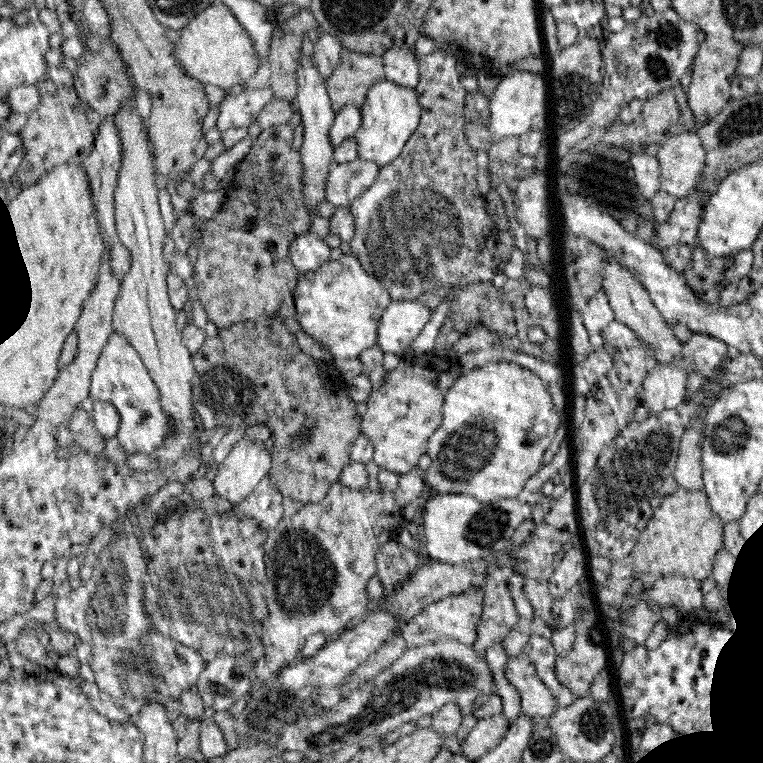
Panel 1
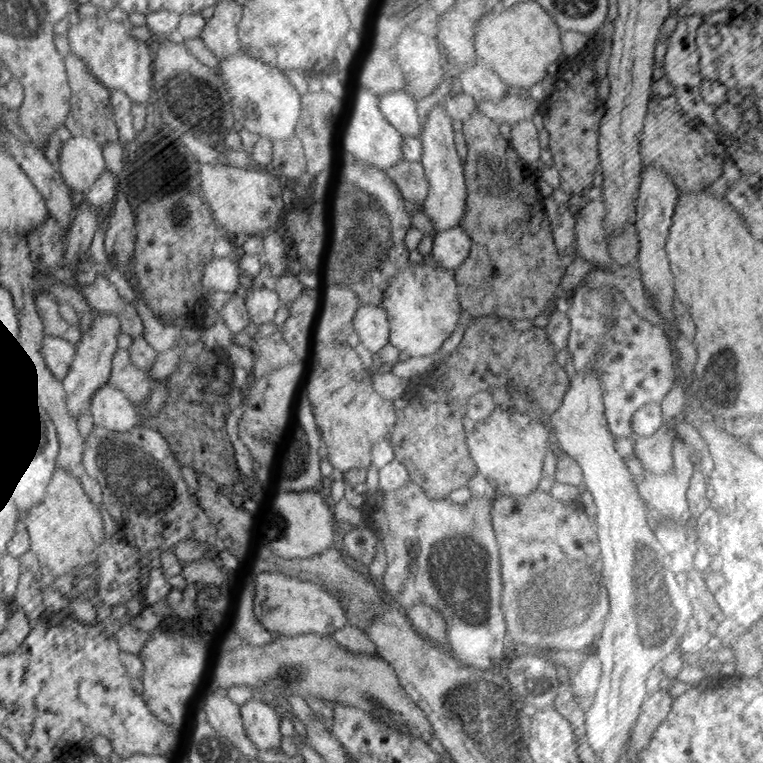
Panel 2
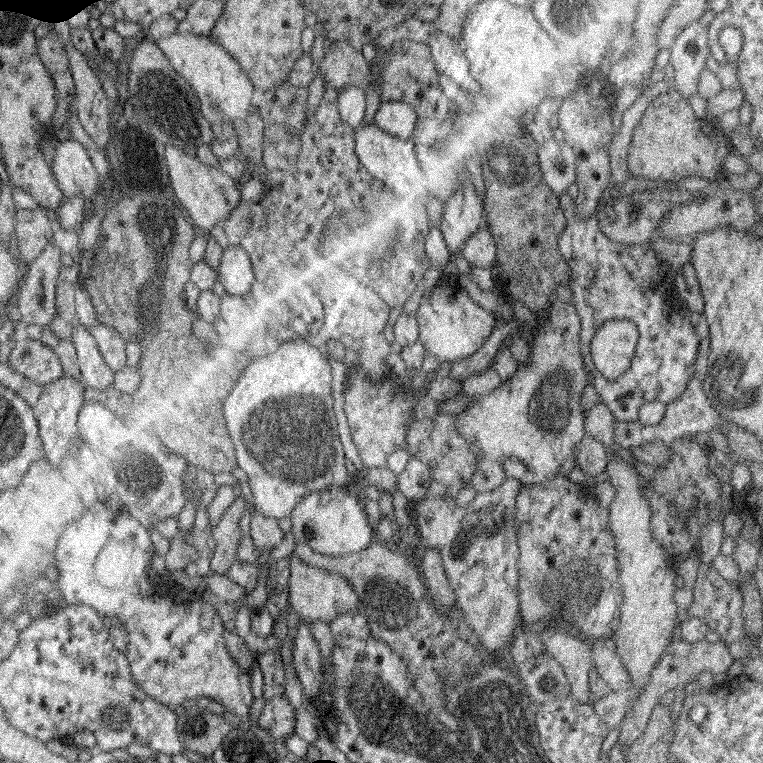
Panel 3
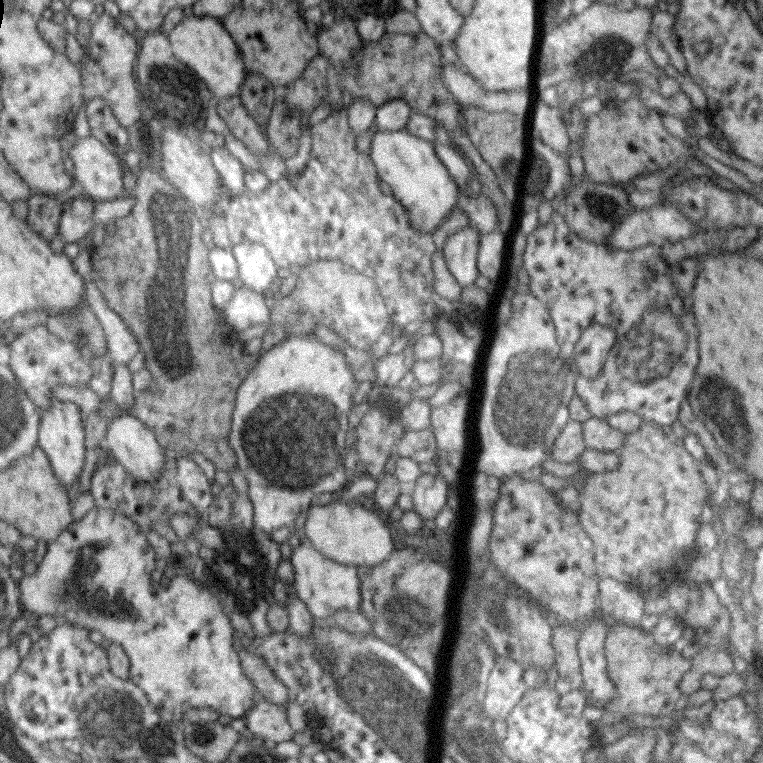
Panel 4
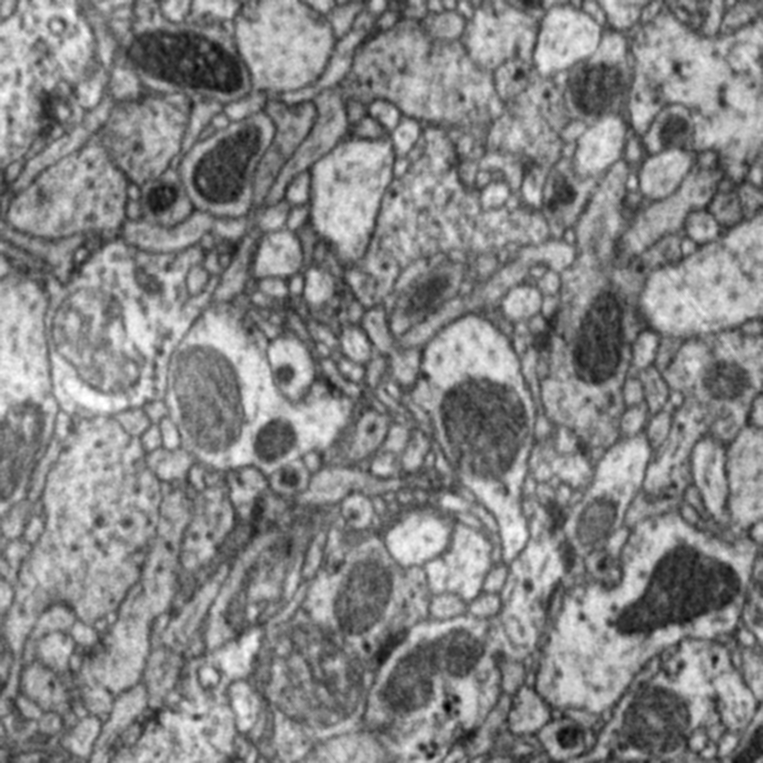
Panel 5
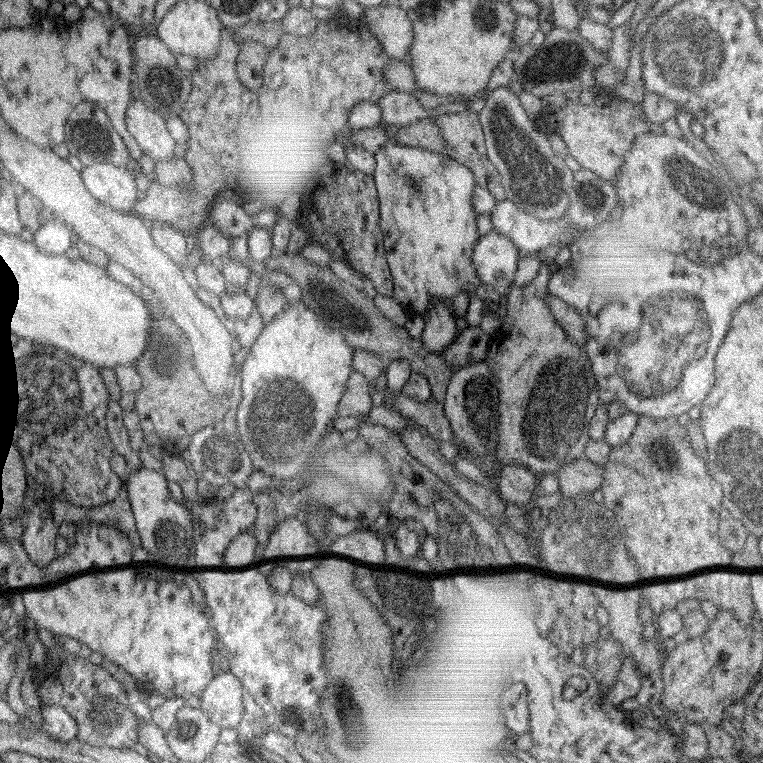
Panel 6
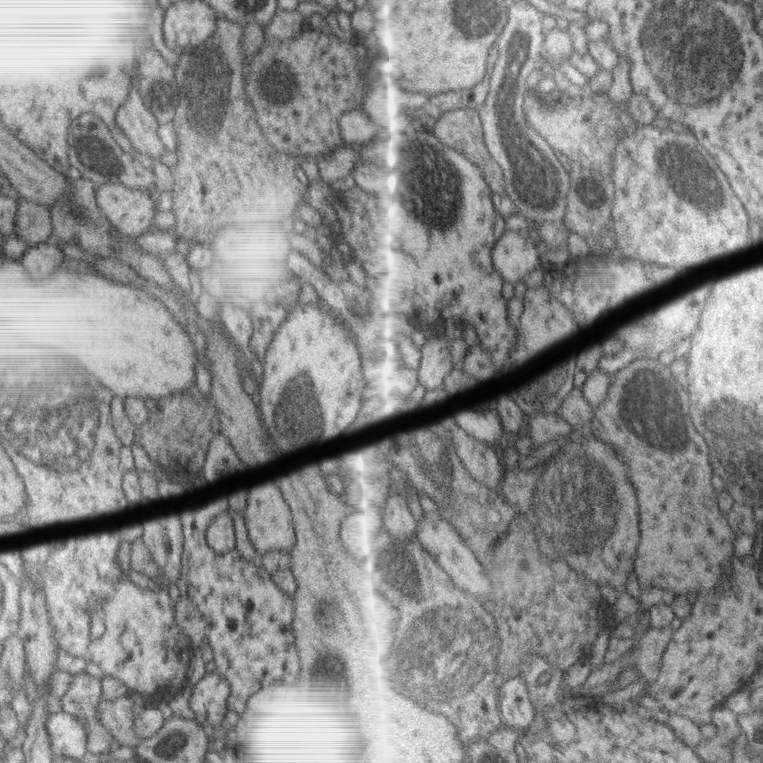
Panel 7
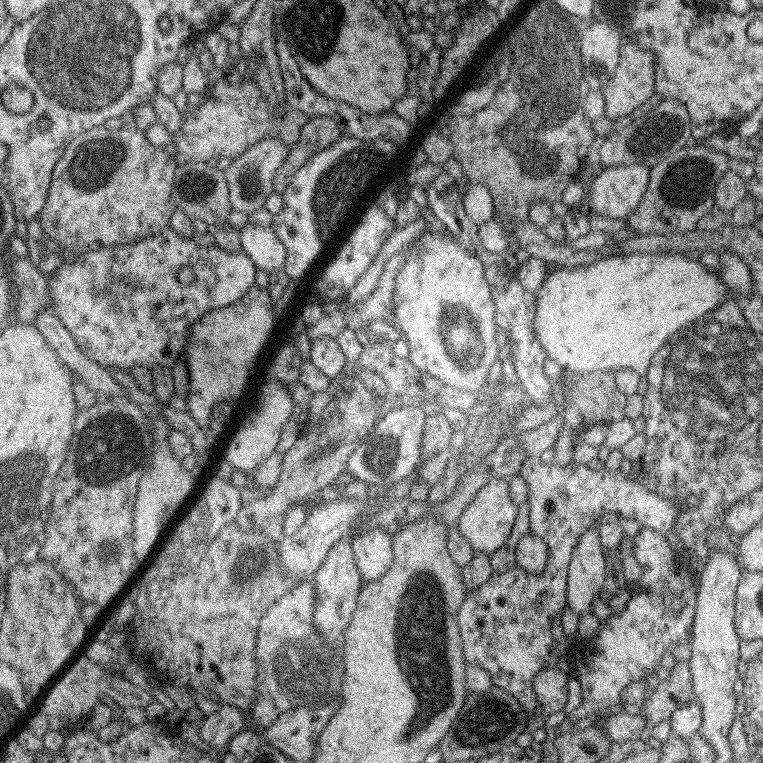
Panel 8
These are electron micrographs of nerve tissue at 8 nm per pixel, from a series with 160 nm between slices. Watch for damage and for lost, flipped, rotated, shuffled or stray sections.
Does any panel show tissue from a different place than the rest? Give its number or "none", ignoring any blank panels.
none

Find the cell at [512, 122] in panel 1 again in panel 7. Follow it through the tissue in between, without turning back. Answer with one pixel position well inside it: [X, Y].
[188, 24]

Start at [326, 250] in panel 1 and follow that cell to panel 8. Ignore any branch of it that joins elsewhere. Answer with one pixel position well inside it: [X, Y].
[260, 245]

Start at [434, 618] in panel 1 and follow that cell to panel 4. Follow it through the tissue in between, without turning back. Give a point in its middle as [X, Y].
[326, 586]

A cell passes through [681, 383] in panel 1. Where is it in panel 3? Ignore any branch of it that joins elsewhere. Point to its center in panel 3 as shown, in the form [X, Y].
[100, 425]

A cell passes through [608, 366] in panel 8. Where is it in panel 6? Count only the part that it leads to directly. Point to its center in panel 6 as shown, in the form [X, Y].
[69, 305]

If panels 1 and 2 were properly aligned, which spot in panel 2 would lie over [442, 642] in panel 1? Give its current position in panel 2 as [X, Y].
[310, 638]

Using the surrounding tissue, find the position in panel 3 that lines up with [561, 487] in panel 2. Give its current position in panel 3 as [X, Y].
[578, 483]

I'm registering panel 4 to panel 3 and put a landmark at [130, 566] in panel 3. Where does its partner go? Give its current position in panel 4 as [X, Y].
[129, 574]

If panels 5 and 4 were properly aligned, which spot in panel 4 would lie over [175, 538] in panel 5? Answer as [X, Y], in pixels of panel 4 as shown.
[566, 536]

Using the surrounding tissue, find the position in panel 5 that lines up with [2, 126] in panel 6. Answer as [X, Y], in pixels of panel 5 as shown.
[760, 122]

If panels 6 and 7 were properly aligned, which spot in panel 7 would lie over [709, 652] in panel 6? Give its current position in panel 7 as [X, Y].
[706, 646]

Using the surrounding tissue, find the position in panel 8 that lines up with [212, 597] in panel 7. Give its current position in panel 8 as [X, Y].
[537, 603]

